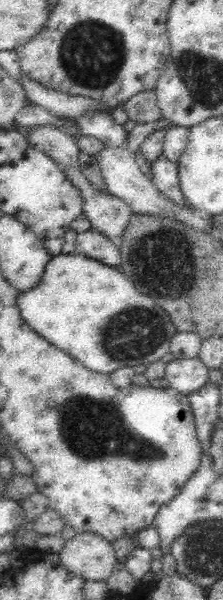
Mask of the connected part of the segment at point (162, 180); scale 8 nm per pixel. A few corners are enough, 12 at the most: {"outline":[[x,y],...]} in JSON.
{"outline":[[161,153],[149,163],[152,182],[179,206],[188,204],[179,188],[177,162]]}

